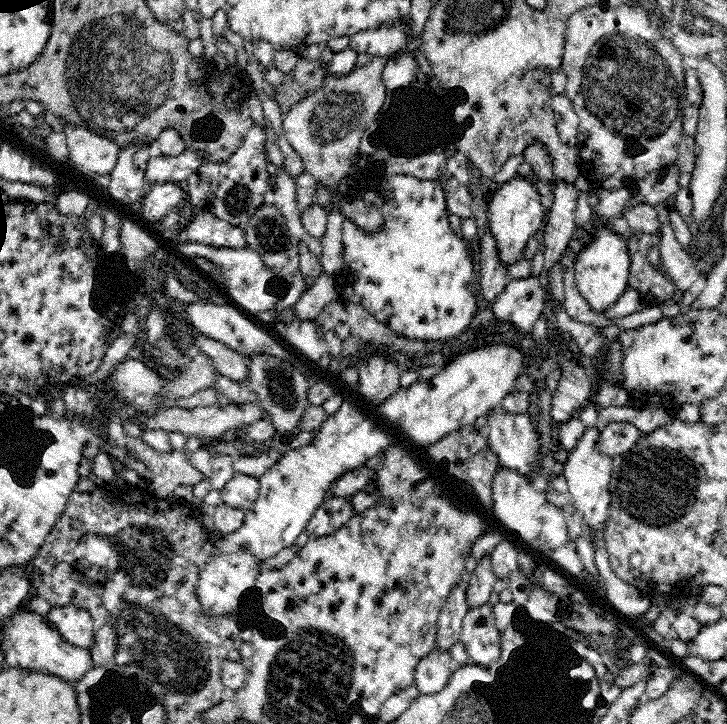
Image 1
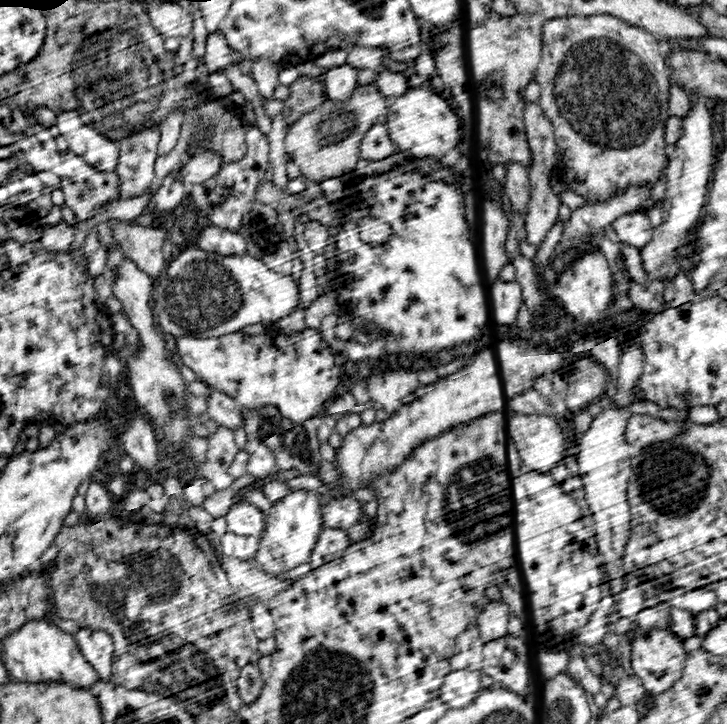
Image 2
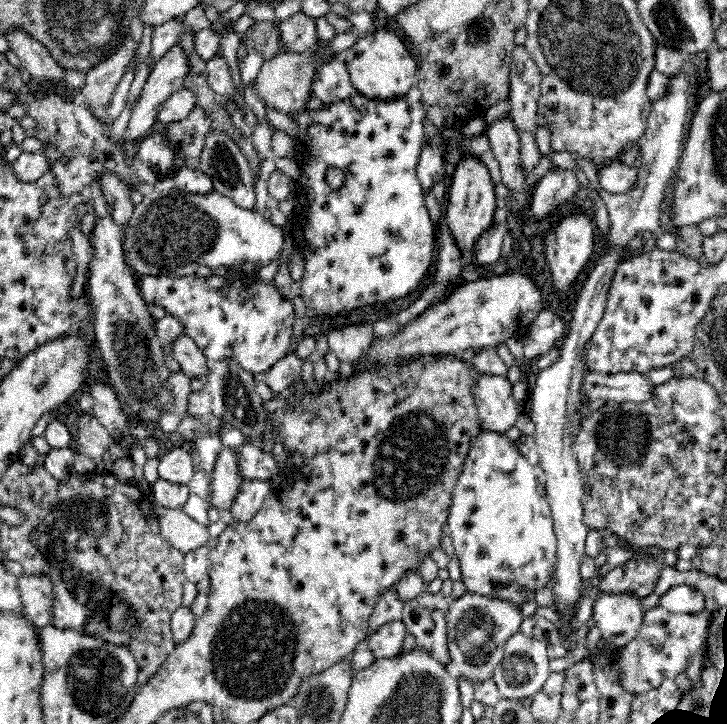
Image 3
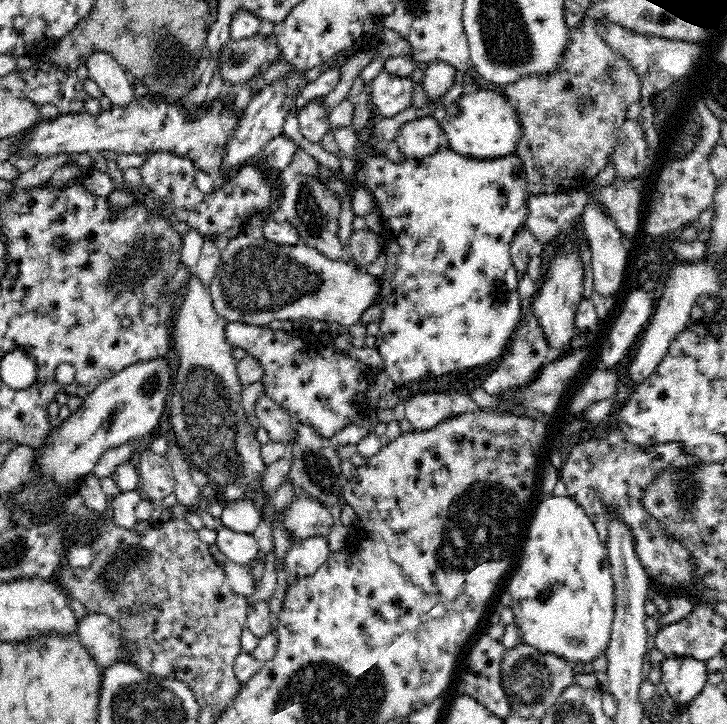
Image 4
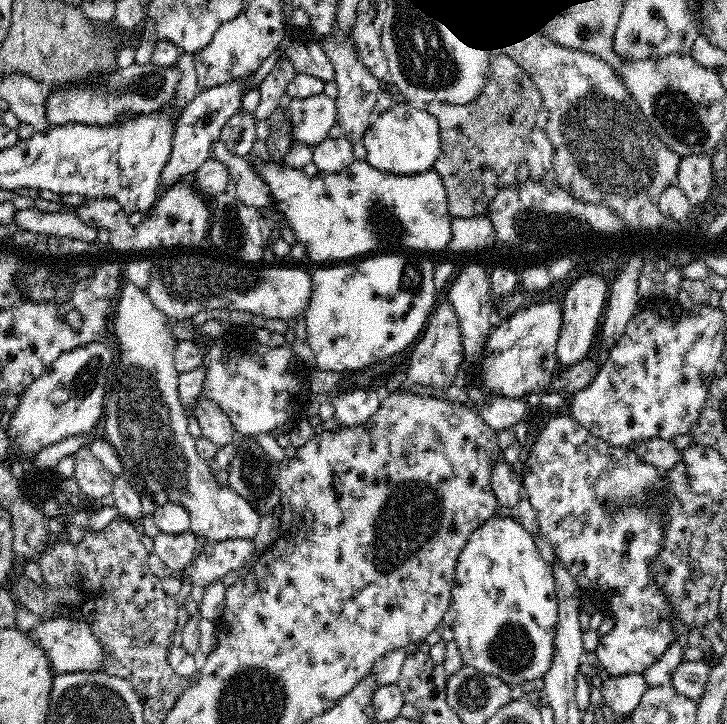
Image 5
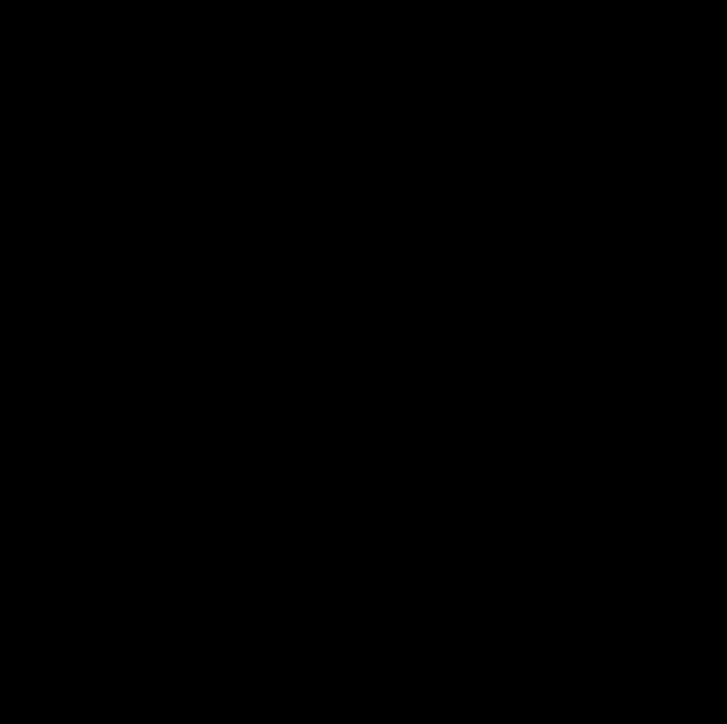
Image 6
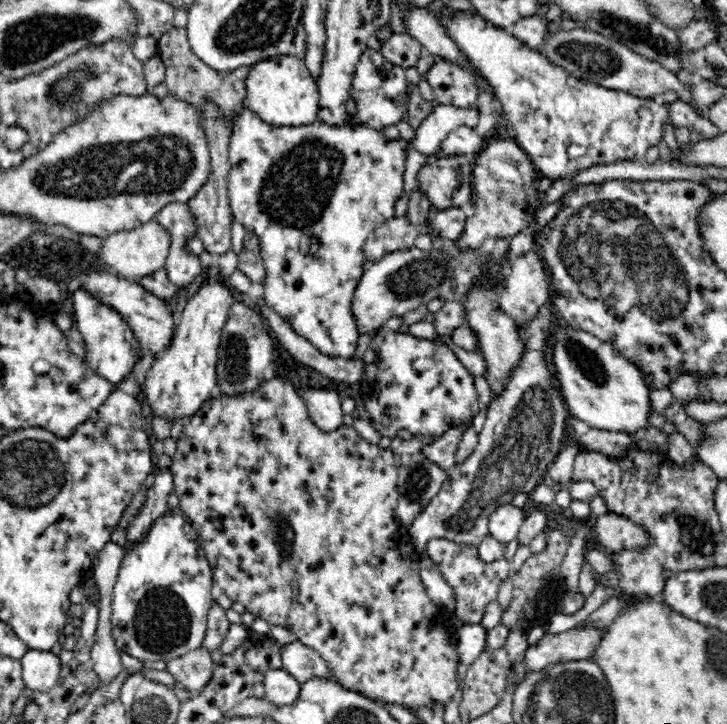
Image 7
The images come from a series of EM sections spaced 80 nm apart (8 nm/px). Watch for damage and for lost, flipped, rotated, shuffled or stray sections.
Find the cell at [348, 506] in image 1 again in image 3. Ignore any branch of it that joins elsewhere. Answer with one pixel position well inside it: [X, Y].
[253, 494]

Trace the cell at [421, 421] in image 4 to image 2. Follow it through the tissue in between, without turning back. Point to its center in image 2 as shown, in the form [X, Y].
[388, 389]

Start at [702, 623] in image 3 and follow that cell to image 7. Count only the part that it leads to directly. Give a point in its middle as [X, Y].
[3, 681]

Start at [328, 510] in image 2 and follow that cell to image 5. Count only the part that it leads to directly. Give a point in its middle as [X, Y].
[147, 423]

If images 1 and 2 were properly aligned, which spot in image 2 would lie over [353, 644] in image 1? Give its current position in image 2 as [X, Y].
[369, 664]

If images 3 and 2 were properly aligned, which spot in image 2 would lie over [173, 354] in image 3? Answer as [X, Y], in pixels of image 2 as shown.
[216, 414]

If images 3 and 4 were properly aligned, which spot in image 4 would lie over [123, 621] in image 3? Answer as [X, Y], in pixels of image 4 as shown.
[178, 666]

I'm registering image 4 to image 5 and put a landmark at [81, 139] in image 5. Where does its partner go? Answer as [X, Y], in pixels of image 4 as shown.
[157, 107]

